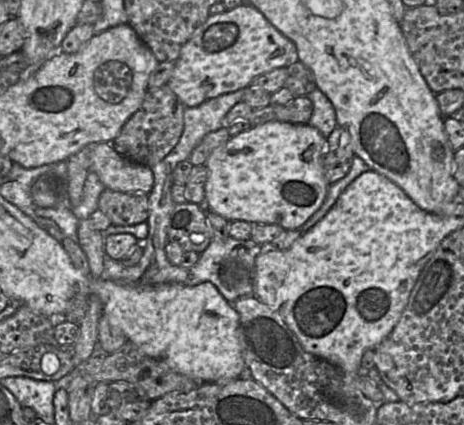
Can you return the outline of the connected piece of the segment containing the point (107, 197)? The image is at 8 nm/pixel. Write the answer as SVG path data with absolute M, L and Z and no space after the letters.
M105 189L98 201L101 210L115 226L131 226L148 220L148 194Z

